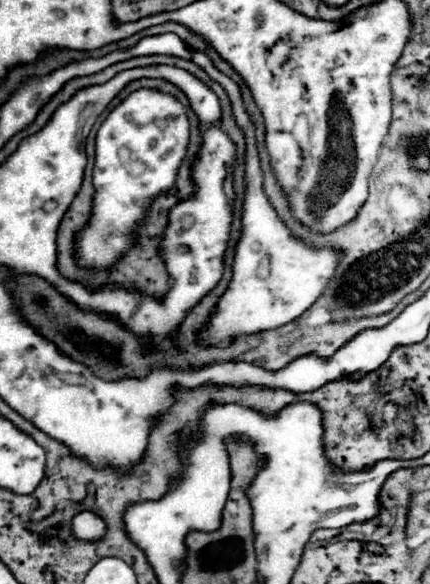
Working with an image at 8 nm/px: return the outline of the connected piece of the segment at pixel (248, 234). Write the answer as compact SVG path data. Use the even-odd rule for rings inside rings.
M157 34L157 36L145 36L135 46L127 50L115 50L107 56L97 58L97 66L83 68L83 76L101 72L103 68L133 58L133 56L147 56L147 54L171 54L179 58L193 60L199 64L213 80L223 84L231 98L233 114L239 124L239 128L245 134L247 140L247 164L245 164L245 180L247 180L247 194L243 204L243 232L241 240L237 244L235 252L235 264L233 264L233 280L227 288L227 292L221 296L217 310L209 318L207 330L201 334L201 340L205 344L217 344L217 342L229 342L229 338L237 338L237 334L257 334L257 330L273 330L279 326L285 326L287 322L293 322L299 318L325 290L327 282L335 276L337 264L343 258L343 250L337 248L313 248L307 246L301 238L293 236L291 230L285 226L285 222L279 218L275 208L271 206L265 190L263 190L263 172L259 166L259 152L255 142L255 126L251 122L251 116L247 114L241 98L241 88L237 82L233 82L229 76L219 72L211 58L195 48L189 48L177 34Z

